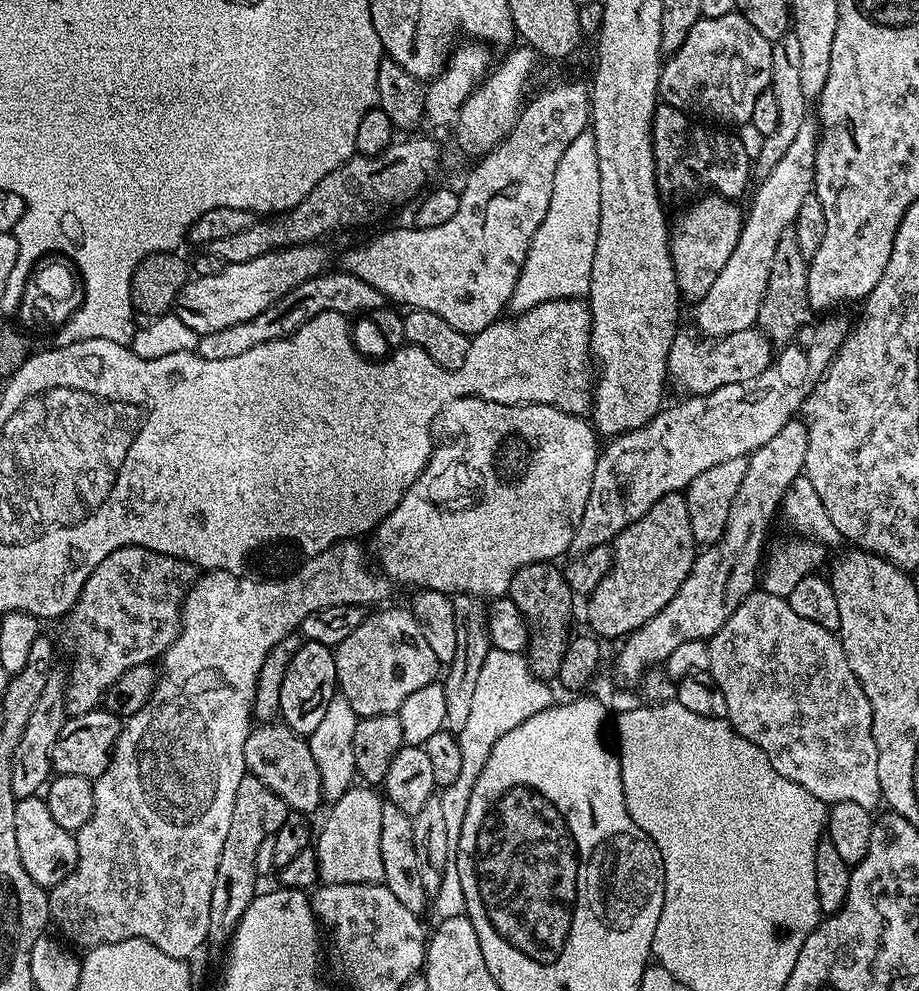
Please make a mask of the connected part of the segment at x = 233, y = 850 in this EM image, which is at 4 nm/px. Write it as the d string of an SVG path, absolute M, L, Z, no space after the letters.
M247 774L238 782L238 794L234 798L234 814L230 817L230 831L222 842L222 858L218 858L218 874L214 874L214 894L210 894L210 926L207 943L227 945L236 933L236 926L250 902L258 894L255 855L261 843L275 836L278 826L290 815L288 805L278 798L258 778Z

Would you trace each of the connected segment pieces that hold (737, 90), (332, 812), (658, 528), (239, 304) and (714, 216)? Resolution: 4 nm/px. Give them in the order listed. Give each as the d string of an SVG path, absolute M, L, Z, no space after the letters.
M735 11L722 18L702 18L686 34L686 42L663 61L660 69L659 99L681 112L705 112L716 120L739 126L747 124L758 94L769 91L772 82L772 41L762 38L746 18Z
M353 786L348 789L346 794L342 794L342 798L338 798L331 805L332 808L328 812L328 817L324 820L324 825L321 826L320 832L318 828L318 835L314 840L314 851L316 853L316 870L319 879L326 884L379 884L384 879L384 871L380 865L380 806L382 803L381 797L375 796L373 789L368 786Z
M671 492L654 502L642 518L617 534L610 547L610 570L586 600L591 635L604 642L619 641L650 622L650 618L678 594L678 586L686 582L698 555L687 499L680 492Z
M315 242L277 248L273 252L262 254L261 257L246 262L225 263L224 268L217 273L189 279L184 289L178 294L174 313L186 326L199 334L214 330L226 330L226 326L238 326L238 322L246 322L250 318L254 318L254 314L260 314L262 310L266 310L266 306L278 302L278 298L282 298L290 290L294 290L294 286L298 286L325 271L327 264L324 263L327 262L328 256L319 247L321 245Z
M719 194L704 195L708 196L694 201L676 221L671 221L668 234L668 254L672 259L676 285L681 297L691 302L706 298L710 286L714 286L714 278L722 274L722 266L726 266L730 254L734 254L734 246L738 246L745 218L735 199Z

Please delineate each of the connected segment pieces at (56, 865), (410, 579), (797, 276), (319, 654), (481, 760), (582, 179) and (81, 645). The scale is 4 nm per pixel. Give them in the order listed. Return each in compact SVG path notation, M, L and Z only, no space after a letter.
M39 795L15 801L14 839L18 842L18 858L22 858L26 874L30 874L30 878L34 878L34 882L45 890L58 886L58 882L62 882L76 868L78 850L75 835L54 822L46 800Z
M463 396L450 402L440 412L438 428L449 436L444 445L433 447L432 456L422 470L422 474L406 490L402 502L390 510L390 514L374 529L376 536L376 560L379 571L389 581L400 584L416 584L417 589L440 591L447 594L467 594L477 598L503 597L510 586L510 578L522 566L552 562L563 552L569 551L572 535L576 532L578 522L586 510L586 498L590 498L590 482L598 455L597 433L593 425L584 416L571 416L568 412L558 410L545 404L499 404L484 400L481 396Z
M795 231L784 232L774 246L774 258L770 262L770 278L766 282L766 294L762 294L762 306L758 306L755 327L763 332L773 345L783 346L795 341L796 333L809 323L808 260L798 250Z
M304 640L298 654L290 658L290 666L286 666L286 678L282 678L279 719L287 724L292 732L307 738L318 727L318 722L322 722L326 706L330 706L337 694L335 651L322 642Z
M490 648L482 670L478 673L478 682L475 683L470 718L467 719L467 725L458 731L462 750L462 766L458 769L458 778L454 778L450 786L441 788L438 792L442 802L443 820L462 822L466 818L470 790L474 790L474 782L478 782L478 774L482 774L482 766L486 766L486 758L494 742L498 742L502 734L510 734L514 726L522 726L526 718L534 718L534 714L552 707L554 697L548 687L545 681L537 679L529 671L528 661L521 653L506 653L504 650Z
M586 130L566 146L566 154L562 154L562 162L558 162L558 170L554 174L554 186L550 194L550 208L546 210L546 218L532 235L532 245L528 251L526 262L520 271L518 282L510 301L513 313L519 314L551 300L567 300L581 295L588 287L588 275L592 272L594 262L594 246L598 238L599 202L599 170L598 155L595 153L595 136Z
M119 548L114 550L114 554L110 554L102 562L98 562L94 574L90 574L90 578L86 578L75 606L68 611L68 615L62 620L62 624L64 624L64 648L68 651L69 658L72 659L72 665L66 668L66 683L64 685L64 711L68 716L81 716L87 712L97 711L104 699L104 692L119 676L126 674L126 670L130 670L139 664L152 664L155 661L155 656L156 659L161 657L163 652L172 645L174 638L180 632L180 605L186 595L185 586L193 583L194 575L192 576L192 572L194 573L193 565L189 564L187 560L175 560L172 556L155 552L149 548Z

